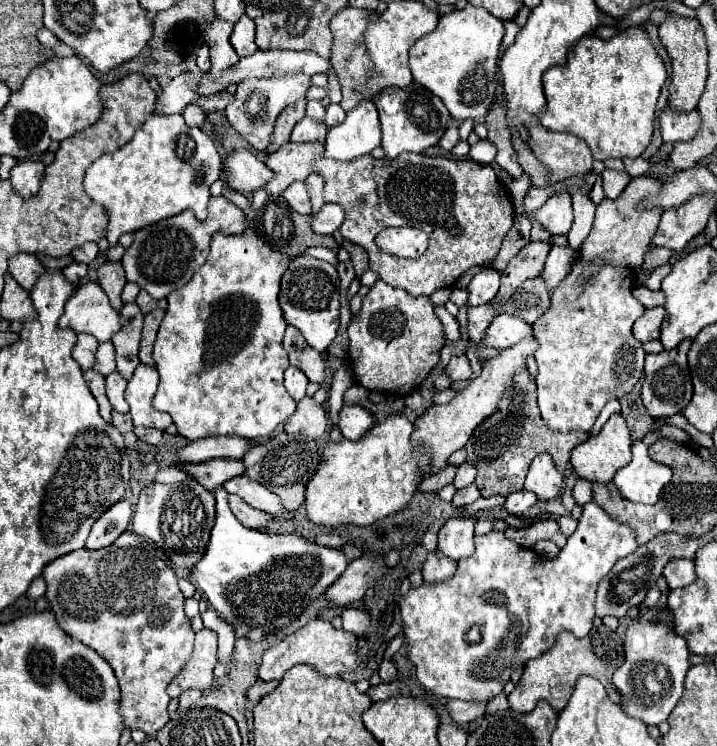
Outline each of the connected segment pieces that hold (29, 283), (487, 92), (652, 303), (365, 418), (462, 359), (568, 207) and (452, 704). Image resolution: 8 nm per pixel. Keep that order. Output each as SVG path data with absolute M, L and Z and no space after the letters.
M18 253L8 261L8 271L10 275L16 279L16 283L20 287L24 287L26 291L30 291L34 287L34 283L38 281L38 277L46 271L42 267L42 263L28 253Z
M466 5L460 11L452 11L448 15L442 15L438 21L438 27L418 39L410 49L410 71L416 83L438 95L444 105L448 107L450 115L454 119L482 119L494 101L496 87L498 87L498 61L500 61L500 47L504 37L504 23L496 17L492 17L486 9Z
M636 287L636 289L632 291L632 295L634 295L634 299L640 301L646 309L654 309L654 307L664 305L664 293L662 293L662 291L650 291L650 289L646 289L646 287Z
M344 405L338 413L338 423L336 427L340 429L340 433L350 439L356 441L360 439L372 425L376 423L376 419L370 415L368 409L360 407L360 405Z
M464 353L462 355L452 355L444 371L452 381L466 381L466 379L472 377L472 365L470 365L470 361Z
M570 193L552 195L538 211L528 213L528 219L540 223L550 235L568 235L572 227L572 201Z
M454 699L454 701L448 701L446 709L458 725L466 725L484 717L488 713L488 703L466 703L466 701Z

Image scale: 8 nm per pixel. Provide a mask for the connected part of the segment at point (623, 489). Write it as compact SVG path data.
M638 441L632 445L632 461L616 473L614 485L623 498L653 505L660 497L660 489L670 479L672 471L662 463L652 461L648 457L648 447Z

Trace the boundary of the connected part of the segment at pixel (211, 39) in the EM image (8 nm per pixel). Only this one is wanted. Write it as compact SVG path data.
M220 17L212 19L212 23L206 29L204 43L210 47L210 61L212 61L210 73L214 79L218 79L224 69L232 67L240 59L230 43L230 33L232 33L232 25L222 21Z

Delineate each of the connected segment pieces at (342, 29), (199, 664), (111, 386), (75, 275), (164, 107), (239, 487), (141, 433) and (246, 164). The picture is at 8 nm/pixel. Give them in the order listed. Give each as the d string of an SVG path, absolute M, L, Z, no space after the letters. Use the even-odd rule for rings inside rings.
M344 7L330 21L330 31L334 35L330 63L332 63L332 69L336 71L338 79L340 79L340 85L342 85L342 101L340 101L340 105L346 111L350 111L352 107L356 107L362 101L360 95L356 95L356 87L360 83L366 83L368 73L372 73L372 61L368 59L368 53L364 51L364 31L366 31L368 19L372 19L372 15L376 15L376 13L368 13L366 9Z
M200 629L196 633L196 643L190 661L182 667L180 675L168 685L168 695L178 697L186 689L208 689L214 681L212 671L216 665L216 633L210 629Z
M110 373L106 377L106 395L110 399L110 405L118 411L118 413L128 413L128 403L124 399L124 391L126 391L126 379L120 373Z
M72 263L72 265L68 265L62 273L72 281L72 283L78 283L84 275L86 275L86 265L84 263Z
M184 73L174 77L170 83L166 83L162 87L162 91L158 93L156 99L156 107L154 113L158 115L174 115L174 113L182 113L186 105L190 105L196 95L194 95L194 87L196 85L196 77L192 73Z
M246 475L242 477L234 477L230 481L224 483L224 489L228 493L234 493L238 497L242 497L250 507L266 511L270 515L280 515L280 513L290 513L282 507L280 499L276 499L276 495L272 495L268 489L260 487L260 483L248 479Z
M136 427L134 433L138 435L138 439L150 443L150 445L158 445L162 441L162 431L160 429L146 429L146 427Z
M236 149L224 159L224 175L230 189L254 193L272 179L272 171L248 149Z

